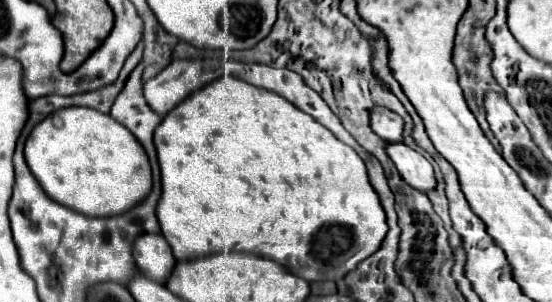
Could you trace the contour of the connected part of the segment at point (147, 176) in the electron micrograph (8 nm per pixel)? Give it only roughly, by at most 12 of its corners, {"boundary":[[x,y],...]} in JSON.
{"boundary":[[63,108],[25,160],[51,200],[117,216],[151,192],[143,146],[109,114]]}

